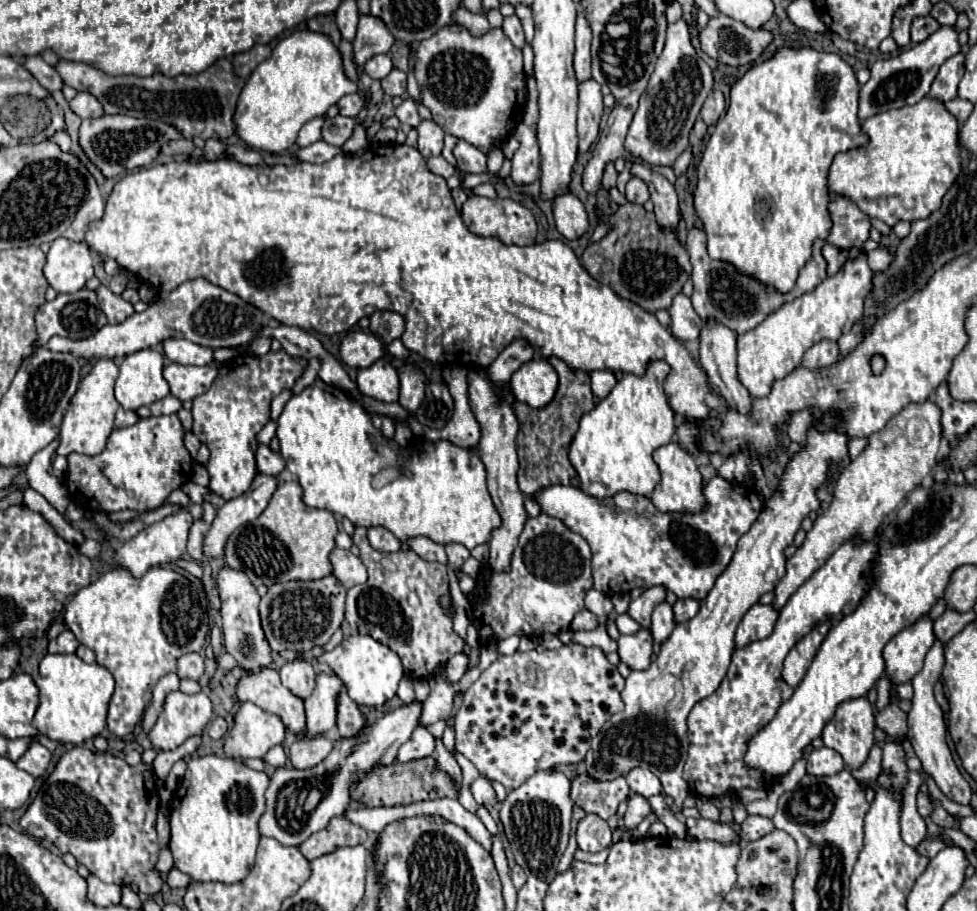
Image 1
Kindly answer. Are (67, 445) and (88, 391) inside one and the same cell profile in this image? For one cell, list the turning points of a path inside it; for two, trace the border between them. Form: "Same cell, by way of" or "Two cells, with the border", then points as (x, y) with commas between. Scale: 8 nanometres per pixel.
Same cell, by way of (72, 444)

